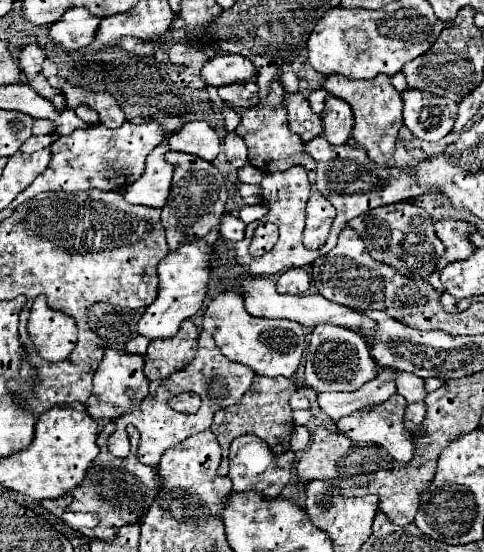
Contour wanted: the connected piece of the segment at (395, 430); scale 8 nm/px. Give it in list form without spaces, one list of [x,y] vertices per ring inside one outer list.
[[[393,395],[391,399],[387,399],[385,403],[381,403],[377,407],[359,409],[359,411],[353,411],[351,415],[341,417],[335,425],[337,425],[337,431],[343,433],[345,437],[349,437],[349,439],[353,439],[357,443],[381,445],[381,447],[385,447],[391,453],[393,459],[397,459],[399,463],[407,463],[407,461],[411,461],[411,457],[415,453],[415,445],[413,445],[411,433],[403,425],[405,405],[407,403],[405,403],[405,399],[401,399],[401,395]]]

